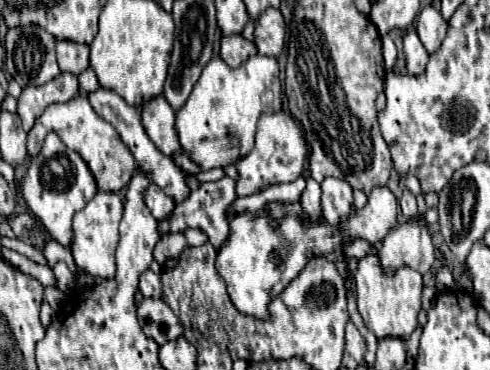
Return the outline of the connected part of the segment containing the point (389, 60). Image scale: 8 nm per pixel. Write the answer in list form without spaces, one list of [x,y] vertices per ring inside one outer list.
[[[387,34],[381,36],[381,42],[384,66],[387,66],[387,71],[390,71],[393,69],[393,66],[395,66],[397,60],[397,48]]]

